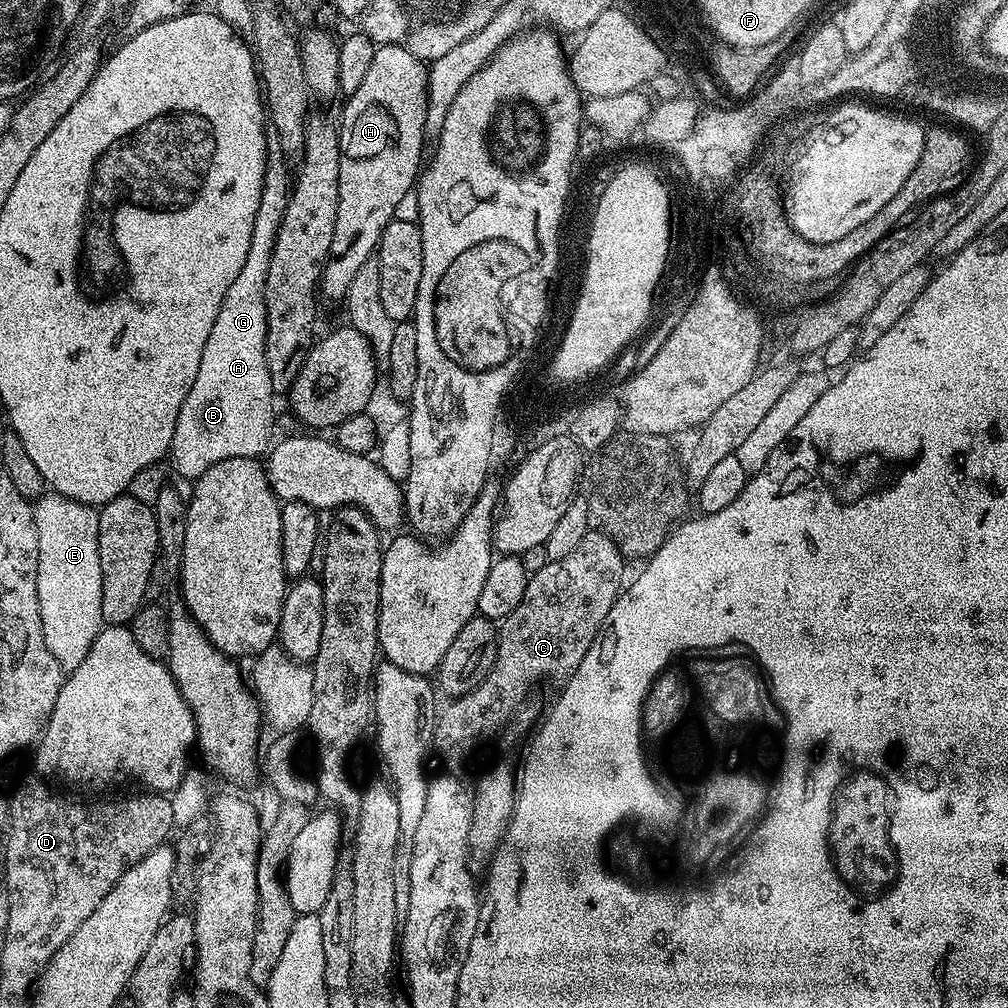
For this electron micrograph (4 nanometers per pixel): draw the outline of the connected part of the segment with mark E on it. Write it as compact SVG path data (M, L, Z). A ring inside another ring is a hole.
M49 491L35 501L32 509L34 526L38 534L38 610L42 614L42 634L50 654L65 670L76 668L90 650L94 638L102 627L102 562L98 558L99 511L91 504L74 502L59 493Z

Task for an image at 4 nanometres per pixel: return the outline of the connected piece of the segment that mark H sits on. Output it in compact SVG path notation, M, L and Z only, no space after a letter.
M397 44L379 45L374 54L374 59L370 62L370 71L367 72L366 78L358 86L358 90L354 90L352 96L347 97L343 101L344 117L338 120L338 131L340 134L340 165L338 166L338 218L334 218L334 238L330 238L330 254L328 260L324 264L324 274L320 281L319 295L324 296L328 300L343 301L346 290L350 290L350 282L358 275L358 269L373 259L376 247L380 245L382 238L382 230L386 230L386 226L395 217L398 210L398 202L402 202L402 198L406 198L417 183L418 177L422 172L422 161L424 156L424 143L426 137L424 135L424 127L426 126L426 110L428 109L428 68L425 61L419 60L414 54L410 54L410 50L406 50Z

